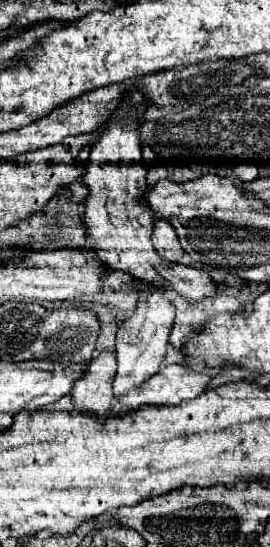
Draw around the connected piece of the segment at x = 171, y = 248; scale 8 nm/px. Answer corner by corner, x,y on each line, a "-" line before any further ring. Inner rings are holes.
161,219
155,221
153,247
163,259
163,263
177,263
185,255
181,243
177,241
177,231
173,231
173,225
169,225
169,221
161,221

